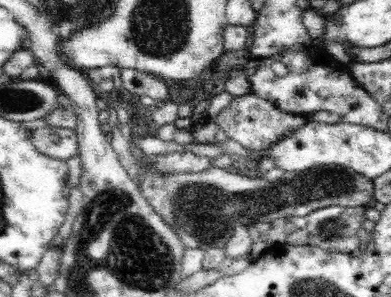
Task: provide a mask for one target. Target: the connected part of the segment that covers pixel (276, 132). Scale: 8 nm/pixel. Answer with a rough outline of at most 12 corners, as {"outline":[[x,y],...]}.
{"outline":[[254,93],[233,98],[213,121],[247,150],[266,153],[308,117]]}

